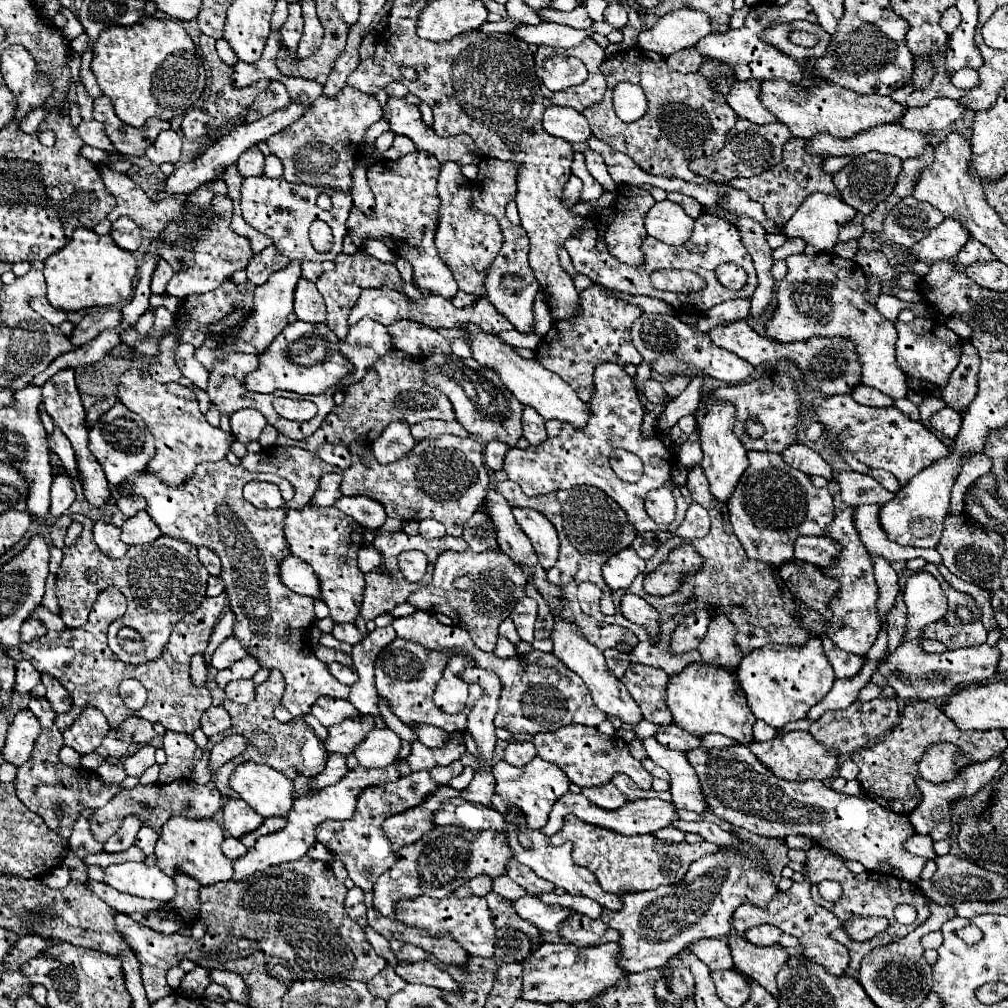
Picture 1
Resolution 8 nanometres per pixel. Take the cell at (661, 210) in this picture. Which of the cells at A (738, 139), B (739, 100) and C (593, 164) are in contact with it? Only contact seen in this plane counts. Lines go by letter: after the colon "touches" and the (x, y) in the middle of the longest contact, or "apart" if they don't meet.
A: apart
B: apart
C: apart

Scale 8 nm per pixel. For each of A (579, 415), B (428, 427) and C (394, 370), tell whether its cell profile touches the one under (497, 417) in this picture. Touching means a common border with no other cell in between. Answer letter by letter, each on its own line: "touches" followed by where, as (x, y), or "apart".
A: touches (498, 379)
B: touches (463, 426)
C: touches (439, 389)

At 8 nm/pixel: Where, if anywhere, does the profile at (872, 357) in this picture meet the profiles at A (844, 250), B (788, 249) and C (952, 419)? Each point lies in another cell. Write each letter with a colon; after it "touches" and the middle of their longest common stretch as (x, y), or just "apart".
A: touches (842, 257)
B: touches (795, 254)
C: apart

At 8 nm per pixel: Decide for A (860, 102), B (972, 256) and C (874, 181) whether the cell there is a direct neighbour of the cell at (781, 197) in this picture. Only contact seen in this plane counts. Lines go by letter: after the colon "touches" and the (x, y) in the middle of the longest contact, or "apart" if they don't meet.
A: touches (800, 137)
B: apart
C: touches (836, 187)

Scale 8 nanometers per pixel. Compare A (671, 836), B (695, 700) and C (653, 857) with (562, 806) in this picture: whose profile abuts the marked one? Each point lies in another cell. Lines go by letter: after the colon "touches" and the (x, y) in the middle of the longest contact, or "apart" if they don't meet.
A: touches (660, 828)
B: apart
C: touches (598, 826)

